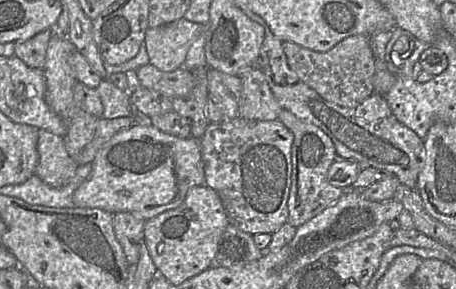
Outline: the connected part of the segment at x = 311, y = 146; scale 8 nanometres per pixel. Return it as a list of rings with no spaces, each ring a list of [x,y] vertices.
[[[282,109],[278,119],[294,135],[287,223],[297,228],[334,204],[345,190],[332,186],[327,180],[329,167],[337,157],[330,138],[320,128],[299,119],[288,110]]]

